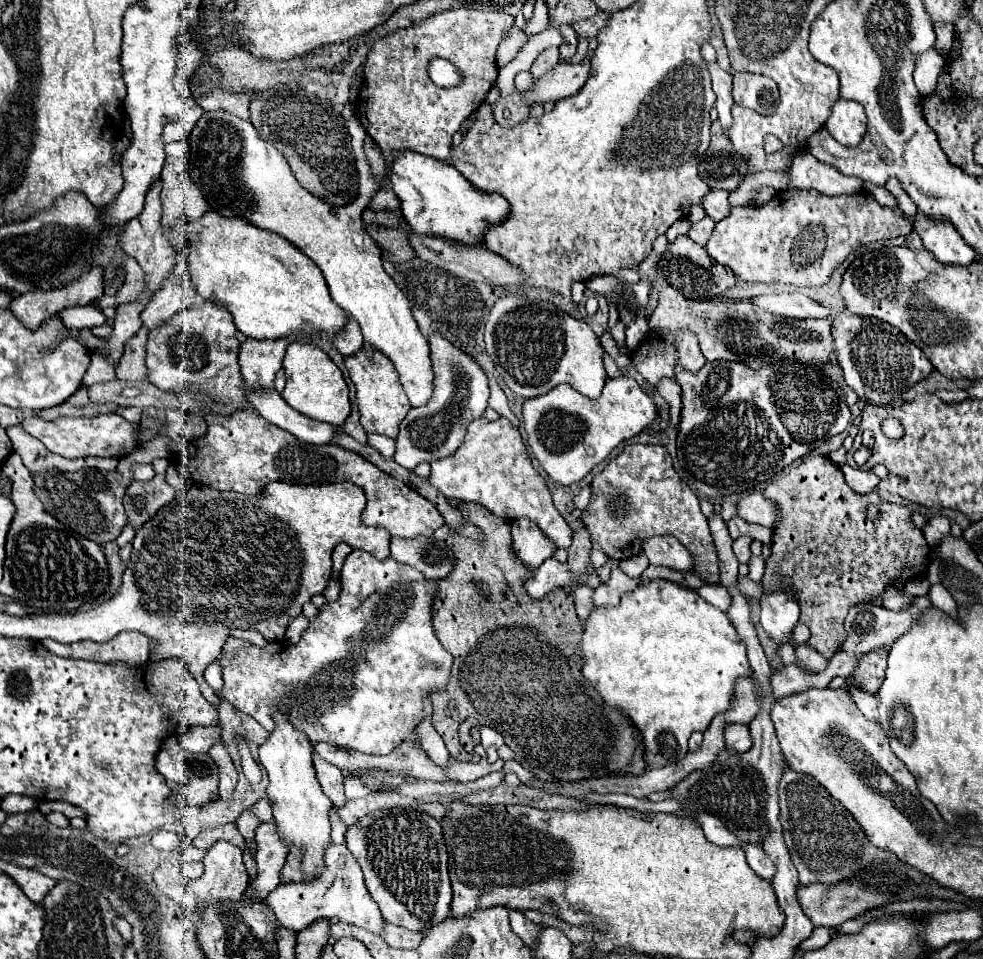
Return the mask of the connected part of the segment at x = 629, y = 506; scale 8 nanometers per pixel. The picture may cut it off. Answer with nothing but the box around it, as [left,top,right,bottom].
[581,444,719,584]

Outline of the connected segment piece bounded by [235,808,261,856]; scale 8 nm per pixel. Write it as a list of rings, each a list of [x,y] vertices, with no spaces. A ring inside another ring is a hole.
[[[249,808],[249,810],[245,810],[239,818],[237,818],[237,828],[239,828],[239,832],[243,834],[243,838],[245,838],[245,842],[247,842],[247,850],[249,850],[249,854],[251,856],[255,856],[257,854],[257,844],[255,844],[255,830],[257,830],[257,826],[261,824],[261,820],[255,816],[255,812]]]

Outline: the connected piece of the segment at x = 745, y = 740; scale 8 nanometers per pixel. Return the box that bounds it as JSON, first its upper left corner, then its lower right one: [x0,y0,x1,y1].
[725,724,753,752]

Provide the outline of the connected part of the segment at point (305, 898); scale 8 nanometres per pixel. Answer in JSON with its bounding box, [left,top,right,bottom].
[267,844,383,932]

